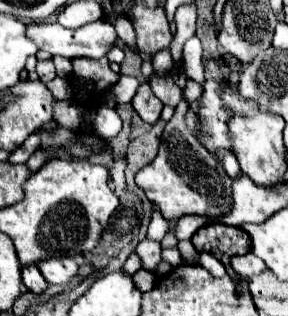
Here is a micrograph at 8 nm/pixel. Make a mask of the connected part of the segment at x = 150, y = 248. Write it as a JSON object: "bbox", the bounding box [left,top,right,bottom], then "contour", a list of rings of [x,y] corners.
{"bbox":[136,239,162,271],"contour":[[[144,239],[144,241],[140,241],[138,247],[136,247],[136,253],[138,253],[140,259],[142,259],[142,267],[148,269],[148,271],[154,271],[156,265],[160,263],[160,259],[162,259],[162,257],[160,257],[160,251],[162,251],[162,247],[160,247],[160,243],[154,241],[154,239]]]}

